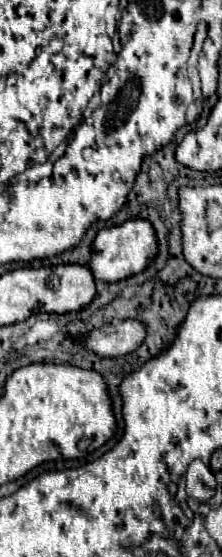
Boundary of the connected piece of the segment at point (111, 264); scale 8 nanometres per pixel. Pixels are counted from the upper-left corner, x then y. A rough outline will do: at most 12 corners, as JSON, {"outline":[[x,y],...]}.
{"outline":[[145,218],[99,230],[95,280],[143,272],[159,252]]}

